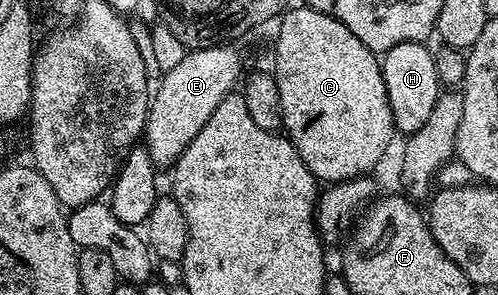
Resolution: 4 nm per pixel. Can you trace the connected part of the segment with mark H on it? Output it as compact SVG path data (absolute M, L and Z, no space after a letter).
M425 42L395 44L395 48L388 50L380 59L383 84L387 84L387 100L393 113L393 124L405 136L423 128L423 123L431 116L431 108L435 108L437 95L443 90L440 80L435 76L434 51L427 47Z

